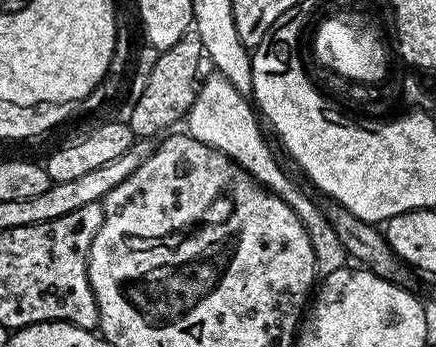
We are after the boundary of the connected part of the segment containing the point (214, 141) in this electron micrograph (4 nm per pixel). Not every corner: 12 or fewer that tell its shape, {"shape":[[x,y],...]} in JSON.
{"shape":[[204,76],[187,134],[238,163],[299,217],[318,276],[346,270],[328,216],[273,156],[254,104]]}

